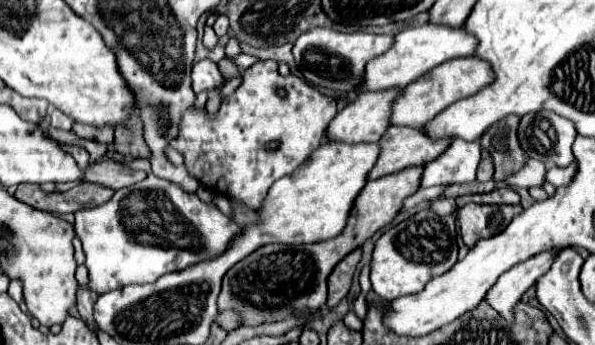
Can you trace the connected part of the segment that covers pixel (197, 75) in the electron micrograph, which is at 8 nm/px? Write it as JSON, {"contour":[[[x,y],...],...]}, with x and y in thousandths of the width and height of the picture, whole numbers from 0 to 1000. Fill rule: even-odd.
{"contour":[[[341,171],[324,188],[321,200],[321,252],[328,270],[334,264],[355,264],[365,246],[371,246],[371,206],[365,200],[365,183],[355,171]]]}

